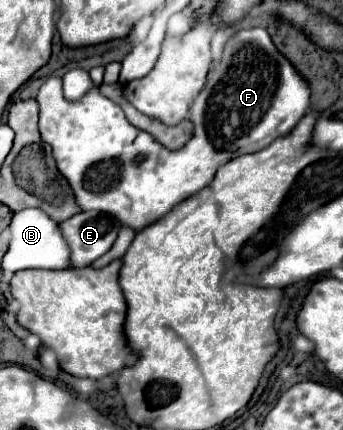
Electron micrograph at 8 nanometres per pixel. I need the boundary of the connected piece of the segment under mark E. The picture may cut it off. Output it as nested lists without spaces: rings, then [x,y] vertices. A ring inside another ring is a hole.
[[[81,212],[59,224],[71,250],[71,268],[85,268],[103,256],[119,232],[117,220],[101,212]]]

